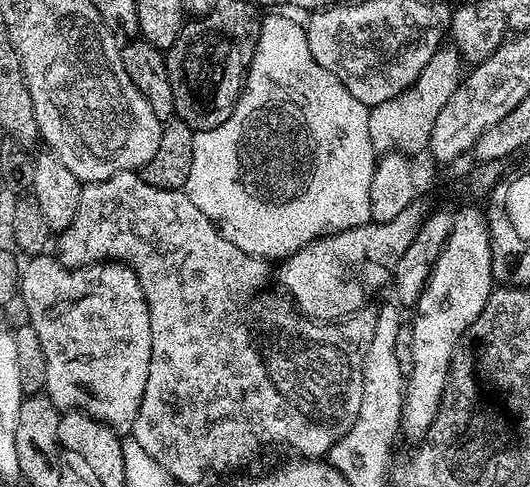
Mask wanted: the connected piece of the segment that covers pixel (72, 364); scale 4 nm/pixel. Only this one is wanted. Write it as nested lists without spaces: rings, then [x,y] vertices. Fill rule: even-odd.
[[[34,255],[31,256],[27,261],[30,262],[28,262],[27,265],[25,262],[25,264],[23,264],[20,269],[20,301],[22,297],[22,305],[24,308],[26,308],[27,315],[30,316],[27,317],[28,324],[32,326],[33,329],[36,330],[40,335],[40,347],[44,351],[44,363],[48,367],[48,375],[46,376],[46,388],[44,390],[45,396],[50,398],[50,402],[53,403],[59,411],[77,411],[80,413],[86,413],[89,417],[94,417],[98,421],[102,421],[115,431],[123,431],[122,429],[129,430],[134,424],[134,420],[138,414],[138,408],[142,402],[142,396],[144,395],[144,383],[148,379],[148,367],[150,366],[150,360],[152,359],[152,323],[150,322],[150,316],[148,315],[148,303],[144,299],[144,291],[140,287],[138,276],[134,274],[133,268],[130,267],[119,268],[119,273],[114,274],[112,270],[106,269],[110,267],[103,267],[101,264],[87,265],[81,269],[65,269],[65,267],[62,266],[61,260],[54,258],[53,261],[53,259],[50,258],[50,255]]]

